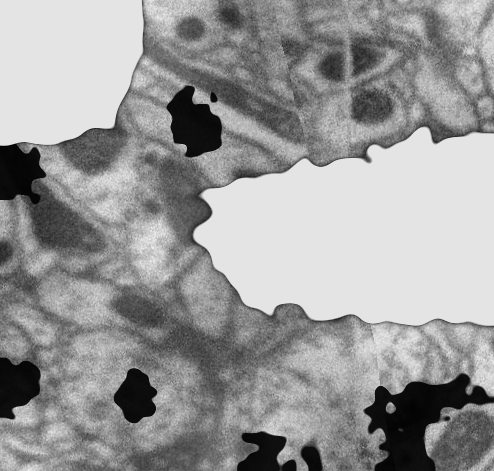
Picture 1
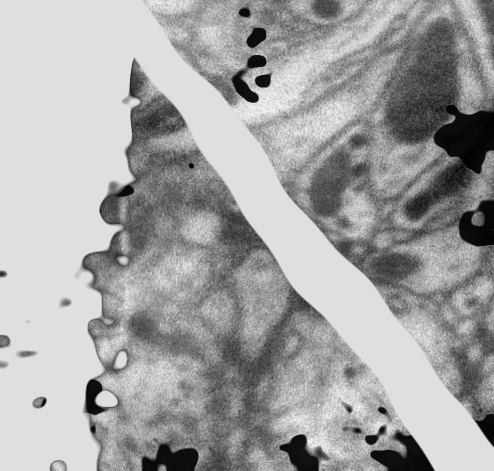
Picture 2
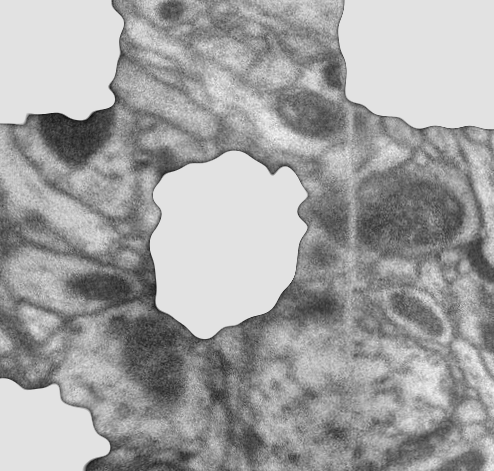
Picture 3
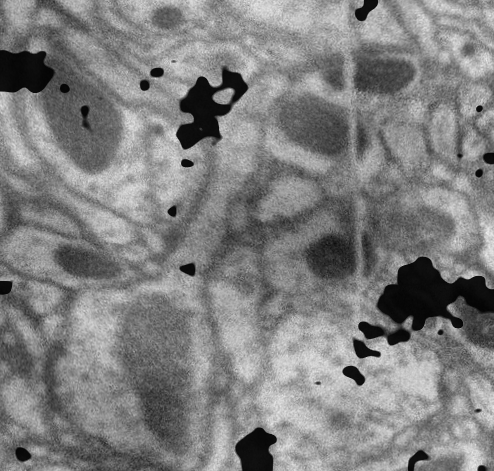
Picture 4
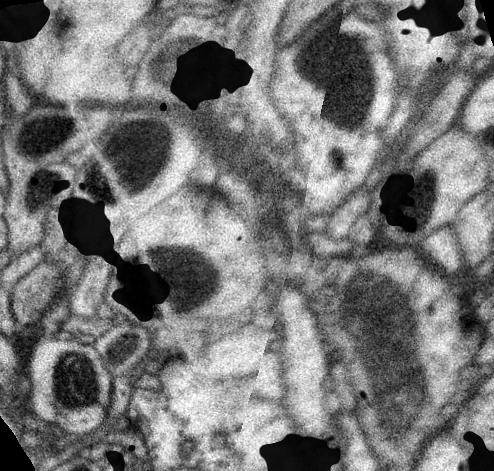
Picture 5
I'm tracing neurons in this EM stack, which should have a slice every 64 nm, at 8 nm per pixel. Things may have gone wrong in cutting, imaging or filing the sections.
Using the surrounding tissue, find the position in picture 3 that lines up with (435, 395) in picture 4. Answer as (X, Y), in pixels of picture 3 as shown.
(445, 399)

